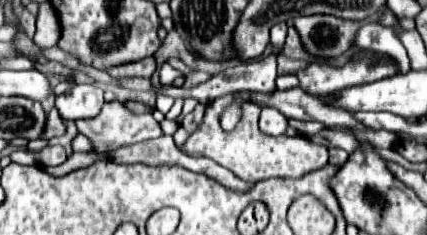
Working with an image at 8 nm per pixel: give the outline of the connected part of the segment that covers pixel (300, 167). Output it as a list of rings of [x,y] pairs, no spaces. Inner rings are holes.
[[[228,94],[218,97],[212,101],[212,104],[208,104],[202,126],[198,128],[198,132],[194,132],[182,144],[182,148],[188,154],[208,156],[214,162],[218,162],[220,166],[232,170],[238,178],[242,178],[246,182],[256,182],[256,180],[266,180],[266,178],[290,178],[290,180],[296,180],[296,178],[304,176],[306,172],[318,170],[318,168],[322,168],[322,166],[328,164],[328,148],[322,146],[322,144],[316,144],[316,142],[308,140],[306,136],[268,138],[266,134],[262,134],[260,128],[258,128],[260,108],[254,106],[252,102],[250,102],[250,106],[246,106],[246,114],[242,116],[242,122],[238,124],[238,130],[232,130],[230,134],[226,134],[220,128],[219,117],[226,104],[232,102],[232,96],[232,94]]]

